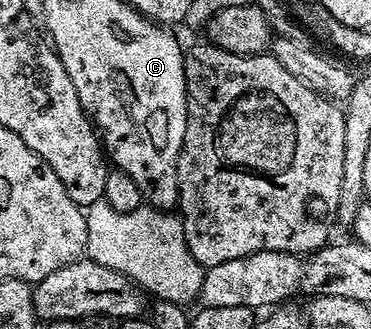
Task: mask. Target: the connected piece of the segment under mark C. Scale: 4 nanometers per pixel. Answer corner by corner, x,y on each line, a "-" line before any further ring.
168,28
161,33
141,33
141,37
145,37
145,41
141,41
141,49
133,49
133,53
129,53
129,61
133,61
133,65
129,65
129,81
133,81
133,85
129,85
129,89
121,89
121,97
129,97
129,101
125,101
125,109
117,109
117,113
97,109
94,117
101,117
96,128
112,164
135,179
141,188
142,198
152,208
169,211
177,201
179,158
185,147
189,118
185,53

